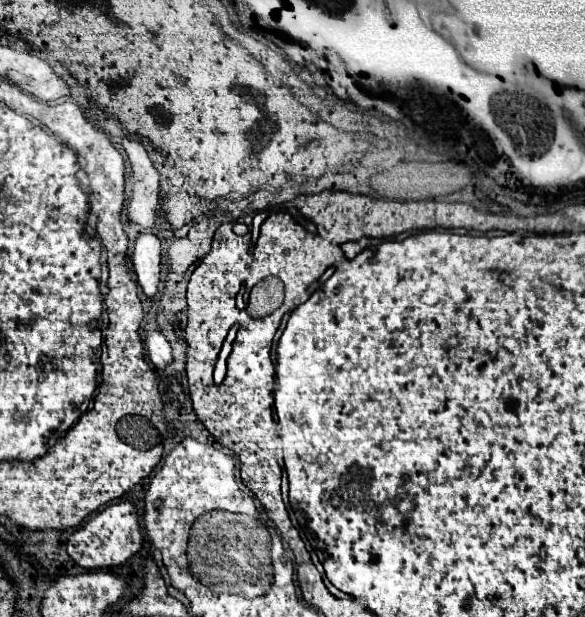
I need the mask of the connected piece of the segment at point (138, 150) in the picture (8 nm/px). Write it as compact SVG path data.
M123 138L121 146L127 152L131 166L131 204L127 208L127 216L131 222L151 228L159 204L159 174L143 144Z

